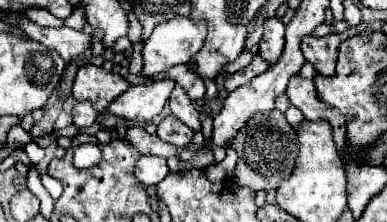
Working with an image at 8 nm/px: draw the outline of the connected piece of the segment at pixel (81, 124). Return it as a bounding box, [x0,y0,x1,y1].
[72,102,98,128]

